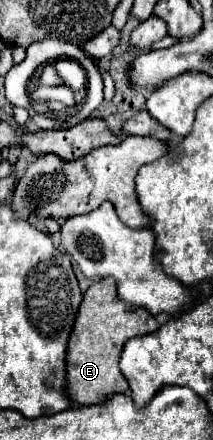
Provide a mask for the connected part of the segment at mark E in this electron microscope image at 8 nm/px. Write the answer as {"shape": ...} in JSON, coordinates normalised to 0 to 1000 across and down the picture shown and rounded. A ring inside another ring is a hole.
{"shape":[[[526,627],[441,641],[385,682],[347,750],[329,759],[319,795],[319,855],[310,891],[357,918],[498,914],[526,895],[601,895],[610,877],[554,836],[582,782],[629,764],[714,759],[751,745],[732,723],[657,695],[582,691],[545,664],[545,636]]]}

